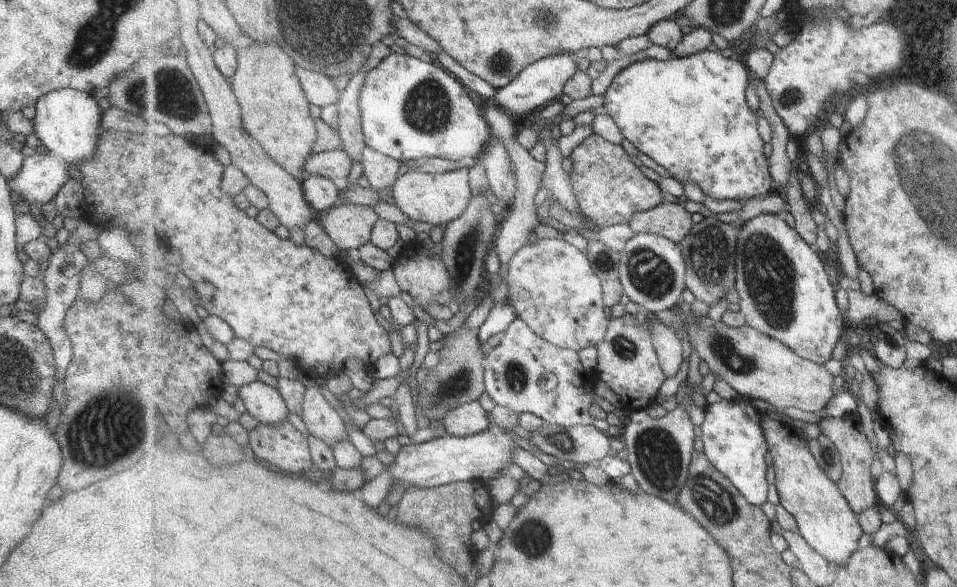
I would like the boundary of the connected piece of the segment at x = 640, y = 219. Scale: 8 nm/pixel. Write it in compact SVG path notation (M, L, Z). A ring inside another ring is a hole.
M670 198L654 209L637 213L630 225L636 234L657 233L677 244L681 244L695 226L693 216L686 209L686 205L681 205Z

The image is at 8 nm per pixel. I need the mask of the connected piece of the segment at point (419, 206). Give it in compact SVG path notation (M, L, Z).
M457 169L450 173L435 173L434 175L408 170L396 180L392 194L395 204L410 218L429 222L434 227L445 225L463 216L472 201L469 169Z

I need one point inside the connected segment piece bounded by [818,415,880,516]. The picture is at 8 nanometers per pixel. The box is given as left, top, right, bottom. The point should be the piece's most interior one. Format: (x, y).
(858, 485)

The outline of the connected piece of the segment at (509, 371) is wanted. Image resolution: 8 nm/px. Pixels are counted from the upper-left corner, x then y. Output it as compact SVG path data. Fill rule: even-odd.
M522 318L501 334L500 343L488 354L484 367L486 392L497 405L530 412L548 423L565 428L591 425L590 408L596 396L592 373L585 368L577 351L562 349L541 338Z

